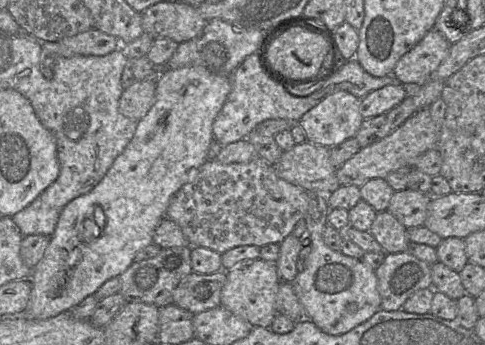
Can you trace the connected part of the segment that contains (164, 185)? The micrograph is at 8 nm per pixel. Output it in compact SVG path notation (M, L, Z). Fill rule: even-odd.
M202 66L161 70L155 103L138 121L130 143L92 190L70 201L61 211L44 256L30 276L32 292L22 316L47 319L71 310L84 298L94 294L104 282L120 276L132 265L136 254L153 243L154 232L166 218L171 198L183 185L194 179L197 170L208 160L208 150L214 139L213 122L231 89L230 76L213 73ZM96 207L101 207L105 215L104 230L99 238L94 238L94 233L83 224L84 220L93 218Z

